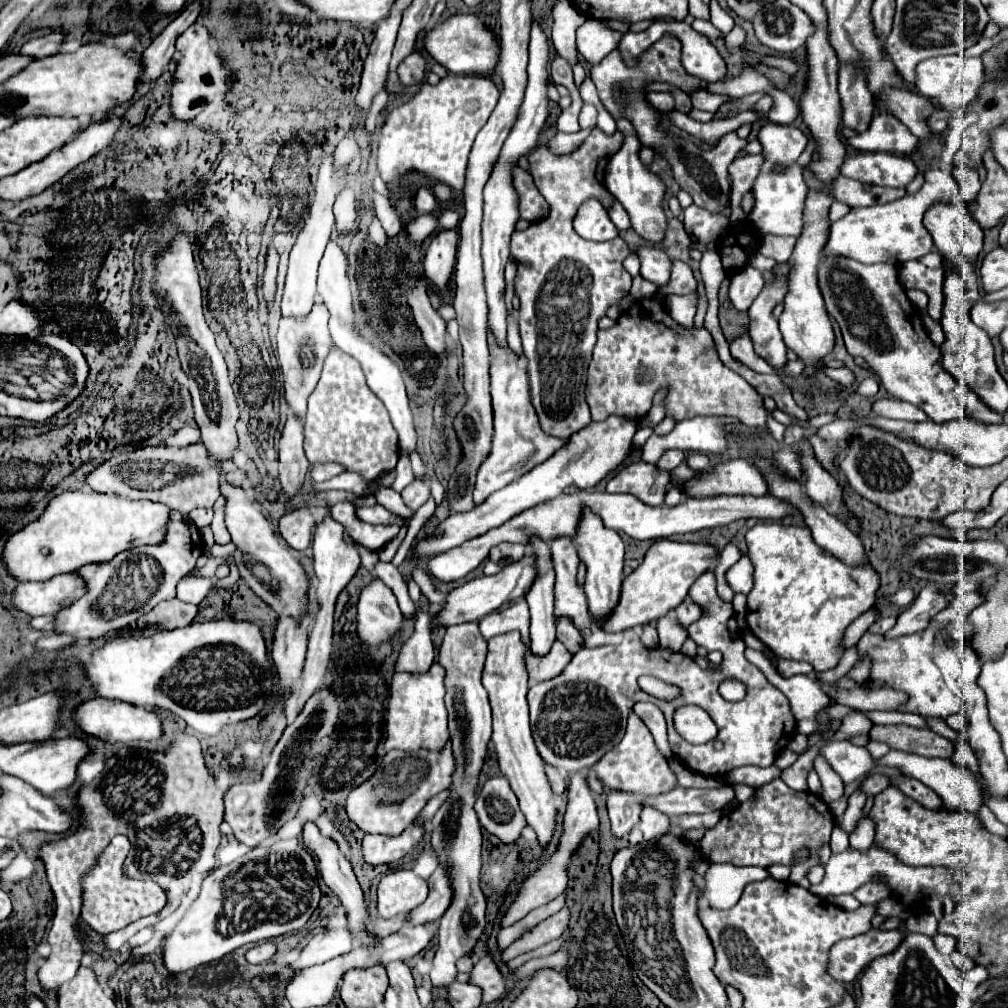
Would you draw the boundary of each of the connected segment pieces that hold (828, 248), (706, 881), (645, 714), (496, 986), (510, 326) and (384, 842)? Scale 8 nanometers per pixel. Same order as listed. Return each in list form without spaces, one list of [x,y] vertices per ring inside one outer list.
[[[929,169],[925,173],[925,185],[915,195],[905,195],[899,201],[875,207],[851,209],[843,219],[831,223],[829,239],[825,243],[825,255],[847,257],[861,263],[905,263],[927,255],[933,249],[931,235],[923,225],[923,213],[935,201],[961,201],[959,185],[953,173],[941,169]]]
[[[711,863],[703,875],[703,895],[713,909],[731,909],[745,885],[767,879],[767,869],[755,867],[733,867],[727,863]]]
[[[637,703],[635,705],[635,715],[639,719],[643,719],[643,723],[649,727],[651,735],[655,737],[655,745],[657,749],[667,757],[671,759],[673,753],[671,753],[671,747],[669,747],[669,741],[667,741],[667,723],[665,723],[665,715],[663,711],[653,705],[653,703]]]
[[[491,955],[477,961],[471,971],[471,983],[483,989],[483,1003],[491,1003],[505,993],[505,979]]]
[[[507,313],[507,342],[511,350],[517,355],[523,354],[521,338],[519,335],[518,318]]]
[[[411,823],[399,835],[365,835],[363,839],[363,855],[371,865],[391,863],[405,857],[423,837],[425,827],[421,823]]]

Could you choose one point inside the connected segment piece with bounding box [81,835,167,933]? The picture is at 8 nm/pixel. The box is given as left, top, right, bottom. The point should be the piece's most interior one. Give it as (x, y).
(111, 901)

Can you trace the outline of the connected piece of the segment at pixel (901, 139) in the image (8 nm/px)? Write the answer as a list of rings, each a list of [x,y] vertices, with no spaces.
[[[875,113],[867,133],[847,139],[847,145],[859,151],[889,151],[907,157],[919,151],[919,139],[897,117],[887,113]]]

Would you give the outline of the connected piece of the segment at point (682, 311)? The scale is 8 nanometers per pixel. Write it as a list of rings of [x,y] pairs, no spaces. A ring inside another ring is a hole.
[[[697,293],[685,295],[685,297],[675,297],[671,301],[671,309],[669,315],[683,327],[691,327],[693,325],[693,317],[697,311]]]

